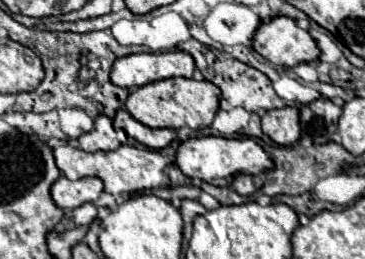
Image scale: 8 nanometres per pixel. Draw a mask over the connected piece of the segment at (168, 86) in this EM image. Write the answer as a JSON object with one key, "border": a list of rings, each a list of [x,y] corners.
{"border":[[[171,77],[147,83],[139,87],[137,91],[129,93],[125,109],[143,125],[147,127],[165,127],[165,129],[179,129],[179,127],[191,127],[191,129],[203,129],[213,123],[213,117],[219,109],[219,87],[215,87],[209,81],[195,81],[185,77]]]}

